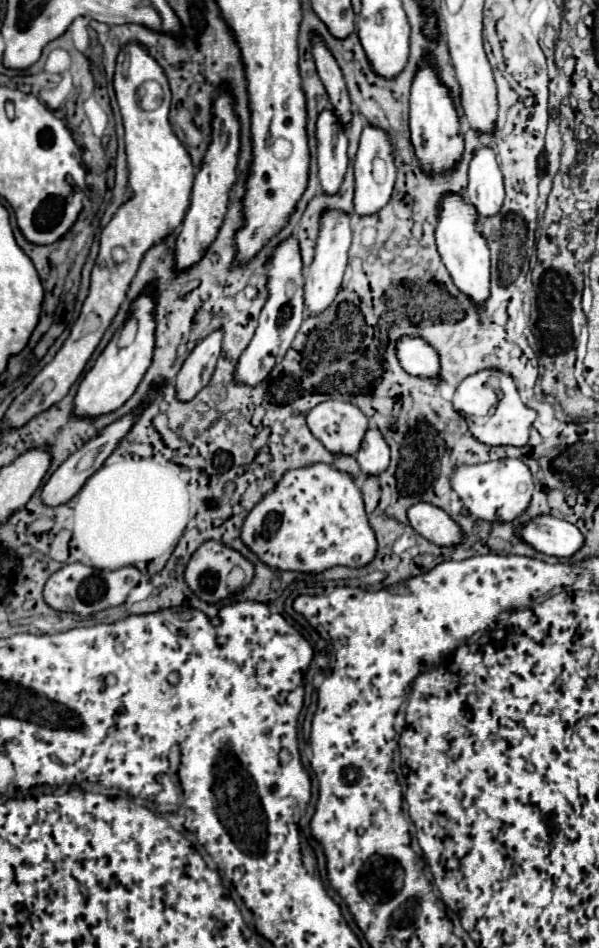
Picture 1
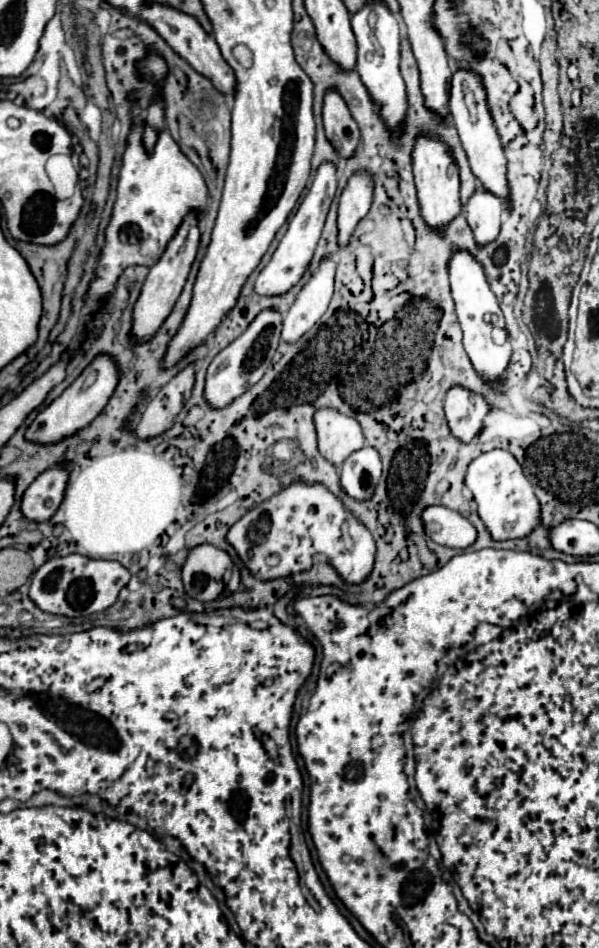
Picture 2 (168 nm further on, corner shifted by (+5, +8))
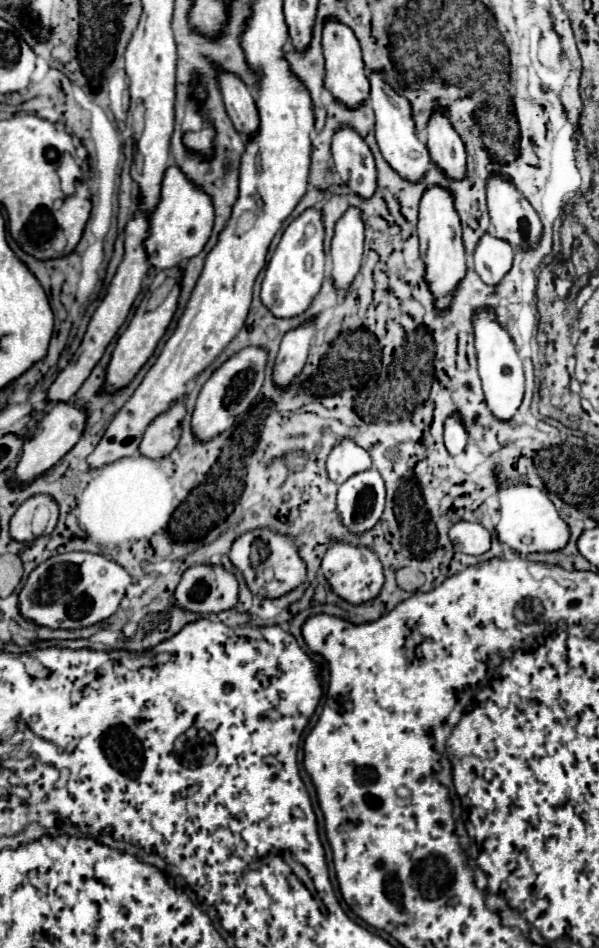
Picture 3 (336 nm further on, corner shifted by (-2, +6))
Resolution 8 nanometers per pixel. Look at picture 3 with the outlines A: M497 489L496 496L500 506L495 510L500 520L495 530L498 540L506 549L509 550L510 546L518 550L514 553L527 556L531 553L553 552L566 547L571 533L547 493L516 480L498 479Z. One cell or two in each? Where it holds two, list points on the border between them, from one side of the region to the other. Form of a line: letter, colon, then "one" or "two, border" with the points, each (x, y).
A: one

